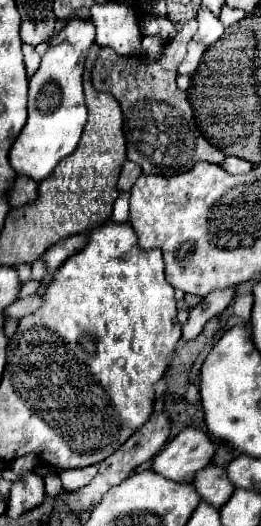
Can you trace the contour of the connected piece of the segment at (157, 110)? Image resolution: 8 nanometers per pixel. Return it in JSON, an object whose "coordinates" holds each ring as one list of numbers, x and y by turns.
{"coordinates":[[190,19,176,35,176,39,172,43,168,43,160,57,156,61,148,61,144,57,124,57,118,55,116,51,108,49,108,47,100,47,98,51,98,59,96,59,96,67,92,71,92,83,98,91,108,91,110,95,116,97,116,101,122,107,122,115,124,115,124,135,126,135,126,159,140,163,142,165,142,173,144,175,160,175,160,177,172,177,172,175,180,175,186,173,194,163,198,161,206,161,206,163,222,163,226,157,222,155,222,151,216,151,200,133,200,129,196,127,194,121,194,113,190,107,190,101,186,97,184,91,180,91,176,87,176,71,178,65,182,63,182,59,186,57,186,45,188,41,194,37,198,29,196,19]]}

